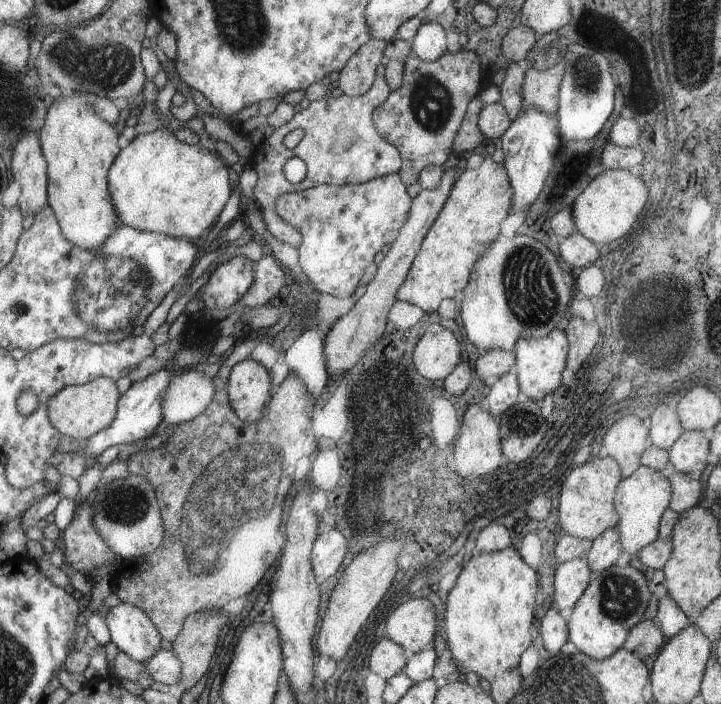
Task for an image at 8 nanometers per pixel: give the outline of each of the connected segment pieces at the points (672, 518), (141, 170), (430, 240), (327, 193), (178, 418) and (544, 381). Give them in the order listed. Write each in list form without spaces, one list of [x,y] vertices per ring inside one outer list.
[[[665,510],[659,524],[659,538],[647,548],[643,548],[641,552],[637,552],[641,564],[653,570],[663,570],[665,562],[671,558],[671,552],[673,552],[673,528],[677,520],[679,520],[679,514],[675,510]]]
[[[155,130],[143,136],[137,134],[135,140],[121,152],[111,170],[109,184],[125,226],[141,232],[159,232],[171,238],[201,242],[203,232],[219,222],[219,216],[233,194],[233,170],[217,152],[213,154],[201,144],[193,146],[179,140],[173,130]]]
[[[491,156],[477,170],[465,170],[457,180],[445,210],[425,238],[421,256],[413,262],[409,280],[401,286],[397,300],[419,306],[423,312],[437,312],[445,298],[453,298],[471,282],[473,270],[485,250],[501,236],[501,222],[513,212],[513,182],[505,164],[497,164]]]
[[[389,174],[377,180],[371,180],[367,184],[351,184],[351,186],[319,186],[313,190],[281,196],[277,202],[279,216],[283,216],[287,222],[297,226],[305,240],[299,248],[299,264],[303,272],[309,278],[309,284],[321,294],[327,292],[329,296],[337,298],[349,298],[355,294],[355,290],[363,284],[365,270],[373,264],[375,256],[383,250],[385,244],[393,244],[399,236],[405,224],[409,222],[409,212],[413,208],[415,198],[409,196],[407,184],[401,174]]]
[[[189,370],[183,372],[181,376],[175,376],[163,398],[165,424],[181,426],[193,422],[209,408],[215,396],[217,396],[215,382],[203,372]]]
[[[557,328],[541,340],[519,340],[515,352],[517,352],[515,372],[519,374],[517,378],[521,382],[523,398],[543,400],[545,394],[555,392],[561,386],[561,378],[563,378],[563,372],[567,370],[567,360],[571,352],[571,340],[565,330]]]

